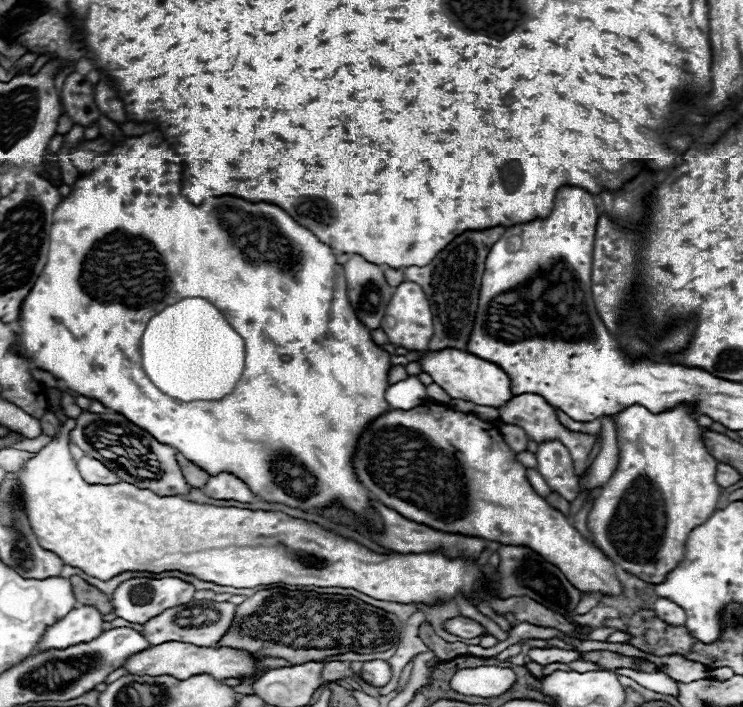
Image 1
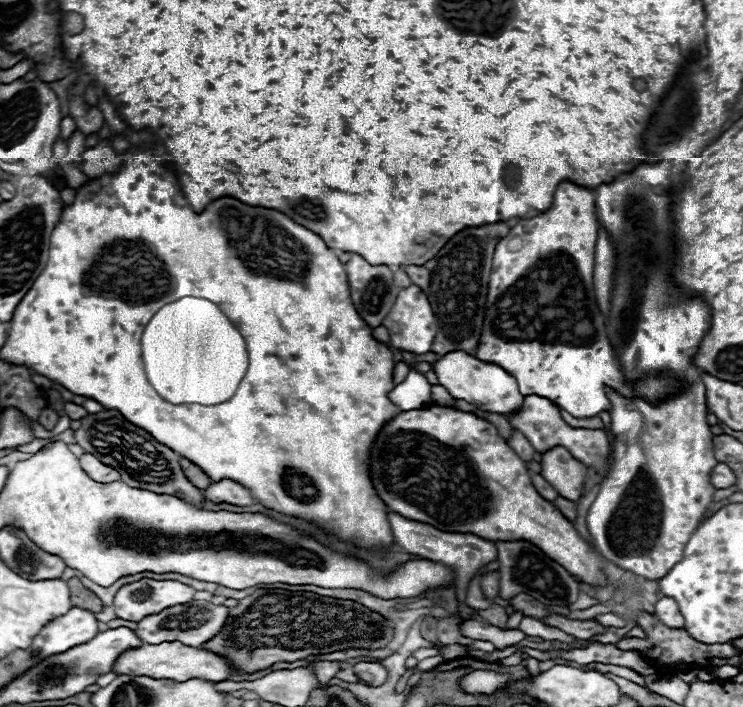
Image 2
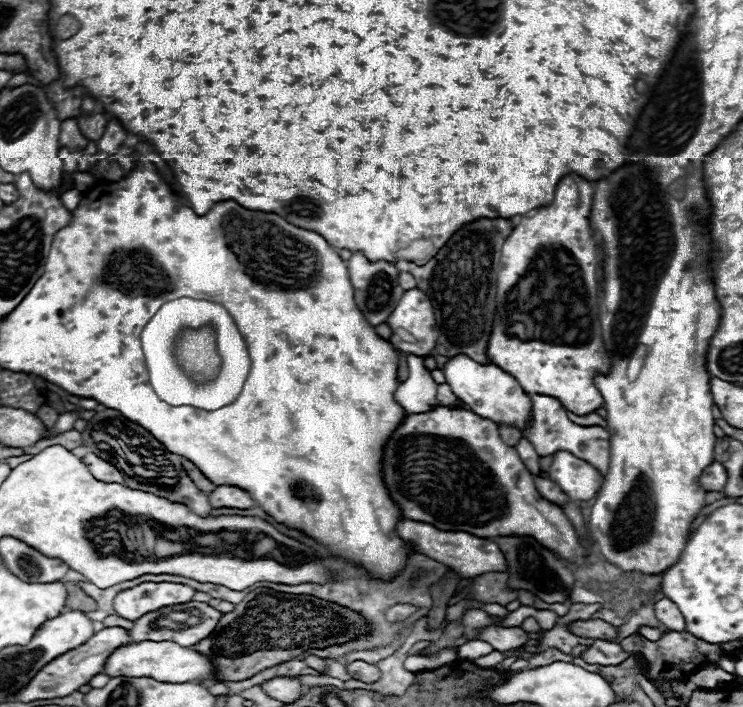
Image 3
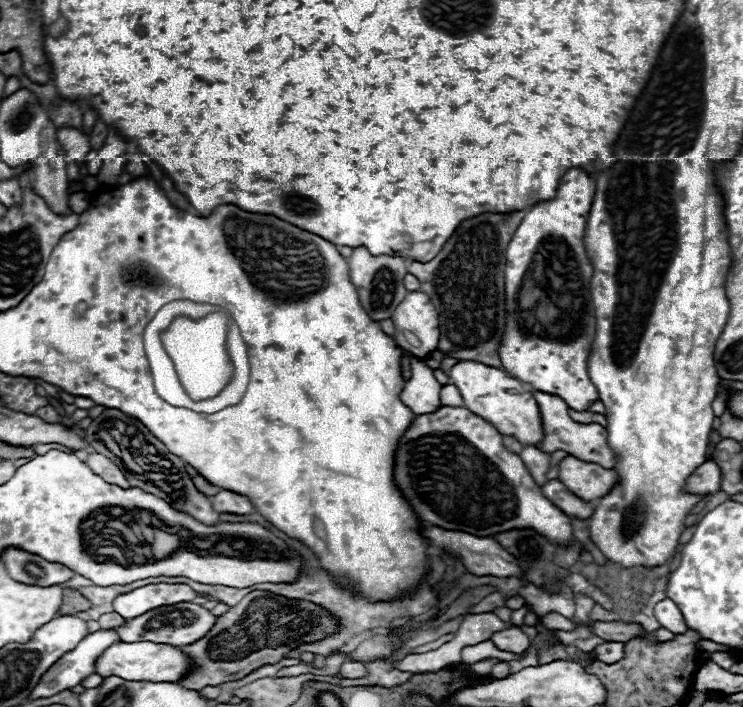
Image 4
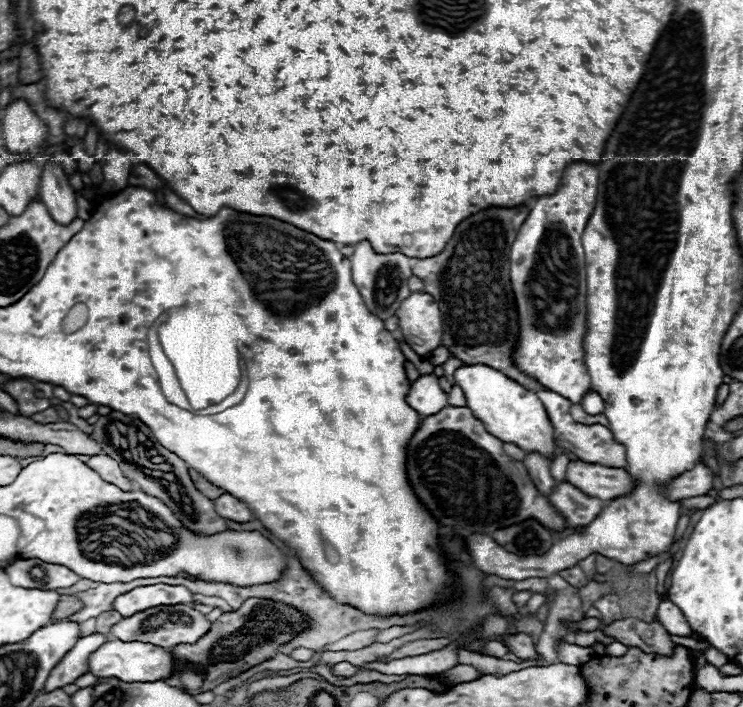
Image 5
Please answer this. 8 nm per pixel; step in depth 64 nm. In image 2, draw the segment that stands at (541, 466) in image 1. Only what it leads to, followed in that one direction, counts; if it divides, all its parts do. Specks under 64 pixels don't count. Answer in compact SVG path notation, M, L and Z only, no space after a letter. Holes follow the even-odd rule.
M556 446L542 456L542 476L556 486L566 500L578 500L584 490L588 466L576 460L566 448Z

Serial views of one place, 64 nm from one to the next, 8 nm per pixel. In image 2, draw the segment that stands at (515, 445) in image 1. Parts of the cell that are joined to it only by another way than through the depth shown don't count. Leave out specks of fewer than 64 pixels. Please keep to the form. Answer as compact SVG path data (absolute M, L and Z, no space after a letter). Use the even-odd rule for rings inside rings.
M516 430L514 436L508 440L508 444L510 444L510 448L512 448L526 464L534 460L534 448L532 448L532 444L530 444L518 430Z

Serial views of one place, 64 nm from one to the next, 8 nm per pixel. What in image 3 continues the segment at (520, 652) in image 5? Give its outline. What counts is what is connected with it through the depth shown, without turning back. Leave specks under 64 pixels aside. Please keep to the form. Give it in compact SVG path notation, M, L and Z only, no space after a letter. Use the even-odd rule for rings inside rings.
M500 626L486 628L480 638L484 642L490 642L494 646L494 650L498 650L498 652L518 650L518 648L526 646L526 642L528 642L528 636L522 628L500 628Z

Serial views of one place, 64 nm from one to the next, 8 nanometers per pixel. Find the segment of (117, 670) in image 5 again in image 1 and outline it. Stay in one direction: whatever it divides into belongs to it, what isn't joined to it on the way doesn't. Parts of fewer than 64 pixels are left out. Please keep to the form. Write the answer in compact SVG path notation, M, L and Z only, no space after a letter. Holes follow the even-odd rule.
M164 642L158 646L150 646L138 654L132 654L124 666L130 674L136 676L174 676L178 680L186 680L190 676L198 674L210 674L216 680L226 680L226 678L240 678L246 674L252 674L258 666L254 658L248 652L240 650L228 650L228 648L202 648L202 646L188 646L186 642Z

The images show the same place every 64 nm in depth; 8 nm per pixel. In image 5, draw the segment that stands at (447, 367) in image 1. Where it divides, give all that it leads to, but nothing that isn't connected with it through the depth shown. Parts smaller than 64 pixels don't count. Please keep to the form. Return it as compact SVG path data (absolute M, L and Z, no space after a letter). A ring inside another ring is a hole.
M462 366L454 372L454 382L464 390L468 408L476 414L476 418L484 422L486 430L492 436L500 438L502 442L512 442L524 452L538 452L548 458L552 456L552 460L556 458L552 422L546 414L544 404L532 390L526 390L498 370L492 370L490 366Z

